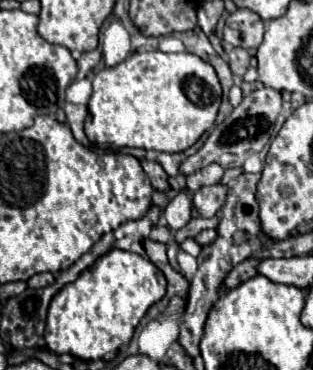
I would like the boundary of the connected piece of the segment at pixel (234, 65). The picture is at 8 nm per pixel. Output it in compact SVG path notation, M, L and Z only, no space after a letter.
M234 47L230 53L228 53L228 63L230 63L230 69L236 77L242 77L250 65L250 55L246 49L242 47Z

